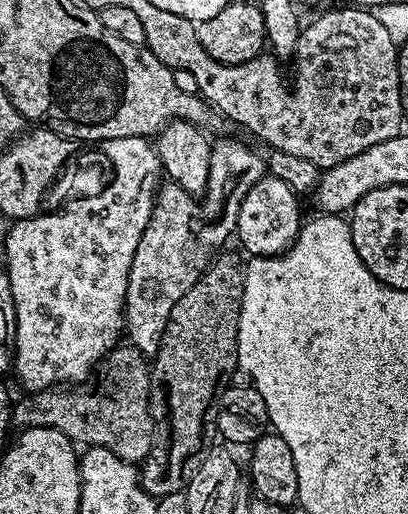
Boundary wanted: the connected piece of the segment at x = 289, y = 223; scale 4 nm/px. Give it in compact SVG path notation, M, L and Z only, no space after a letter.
M272 174L258 179L247 190L247 196L240 204L236 239L242 242L247 256L273 255L281 253L294 242L298 228L304 222L304 215L298 212L299 196L290 186Z

